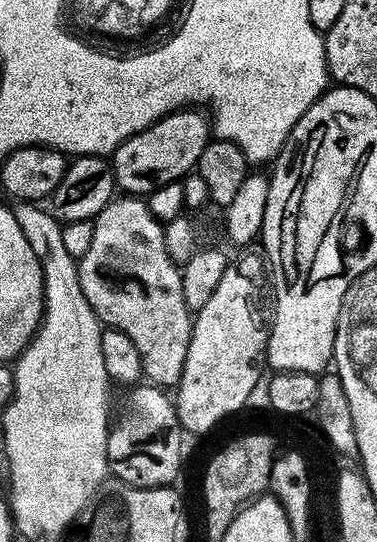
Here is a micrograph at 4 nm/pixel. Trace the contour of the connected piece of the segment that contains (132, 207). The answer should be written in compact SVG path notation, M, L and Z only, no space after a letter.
M130 194L111 199L105 210L95 217L93 243L83 256L78 257L77 263L81 290L100 325L121 330L121 334L129 334L133 346L137 346L137 354L141 354L144 377L164 390L174 389L185 370L193 313L185 306L180 265L169 258L169 250L165 250L163 224L151 213L146 199Z

